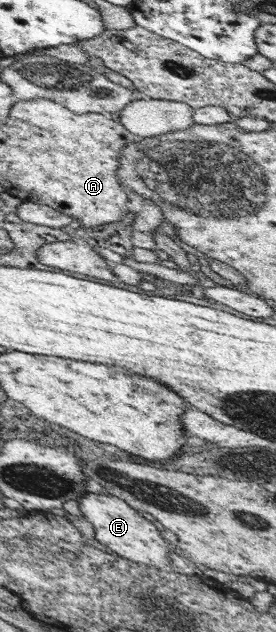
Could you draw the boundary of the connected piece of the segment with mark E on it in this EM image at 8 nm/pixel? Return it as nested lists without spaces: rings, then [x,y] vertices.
[[[86,492],[76,500],[81,516],[91,525],[94,539],[99,544],[134,563],[169,570],[167,555],[170,551],[166,546],[168,543],[150,521],[142,518],[138,511],[132,509],[123,499],[112,494]]]

